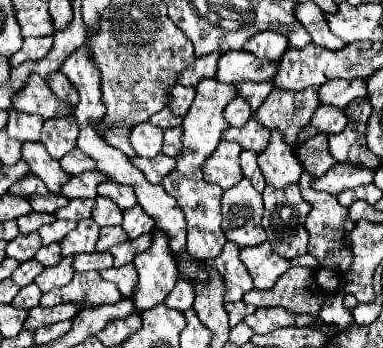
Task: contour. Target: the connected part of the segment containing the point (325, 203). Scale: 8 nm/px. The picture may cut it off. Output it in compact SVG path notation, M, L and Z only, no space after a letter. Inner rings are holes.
M303 170L303 174L301 174L301 178L299 178L297 184L301 188L303 200L313 206L313 210L305 218L305 228L307 228L309 236L311 236L309 238L309 254L315 256L321 262L321 268L327 268L327 270L333 270L333 272L341 274L353 262L351 244L349 244L349 232L353 230L355 222L349 220L349 210L343 208L337 202L337 196L329 196L327 192L313 192L311 182L313 182L313 176L309 176L309 172Z

